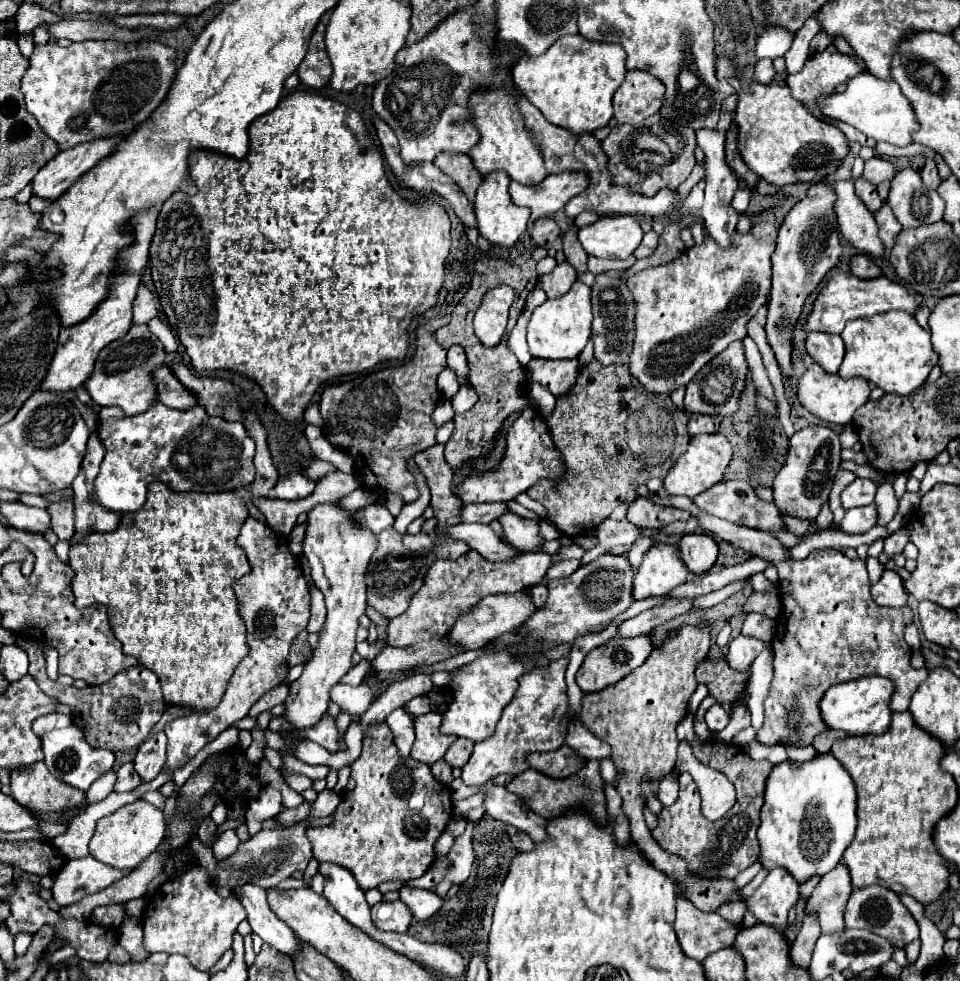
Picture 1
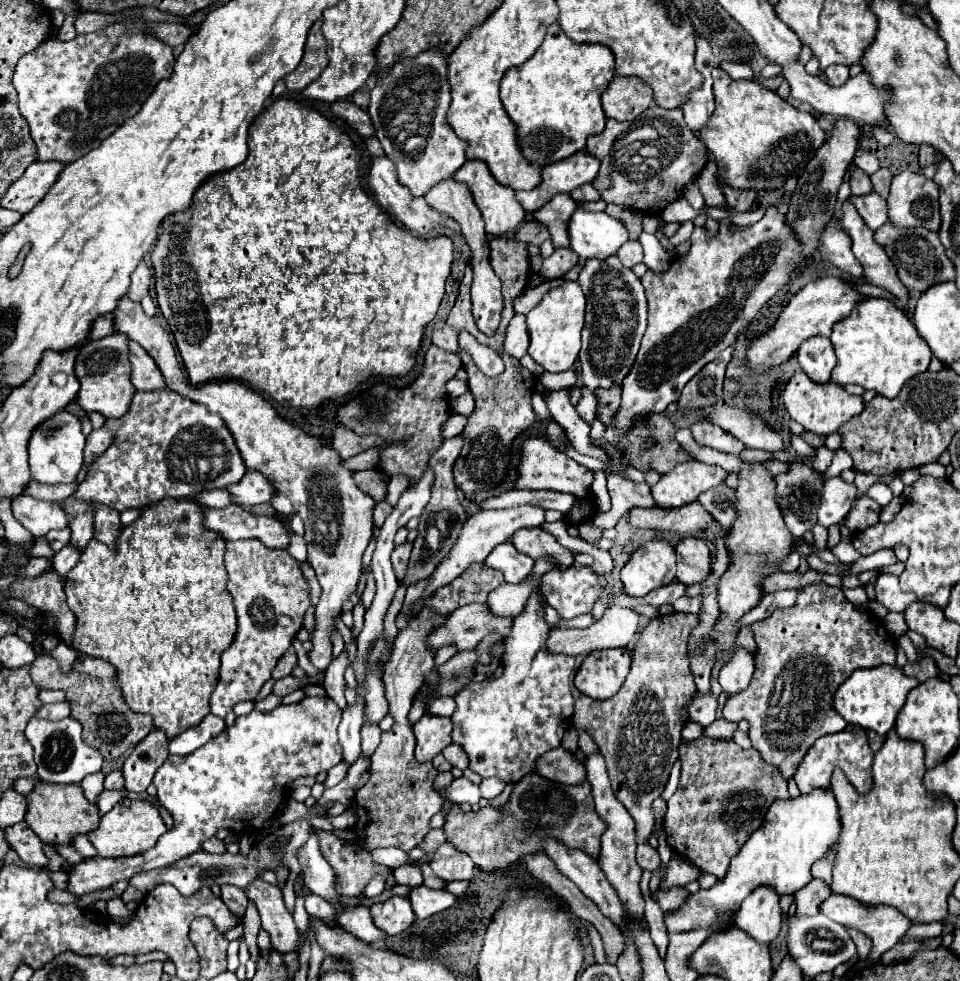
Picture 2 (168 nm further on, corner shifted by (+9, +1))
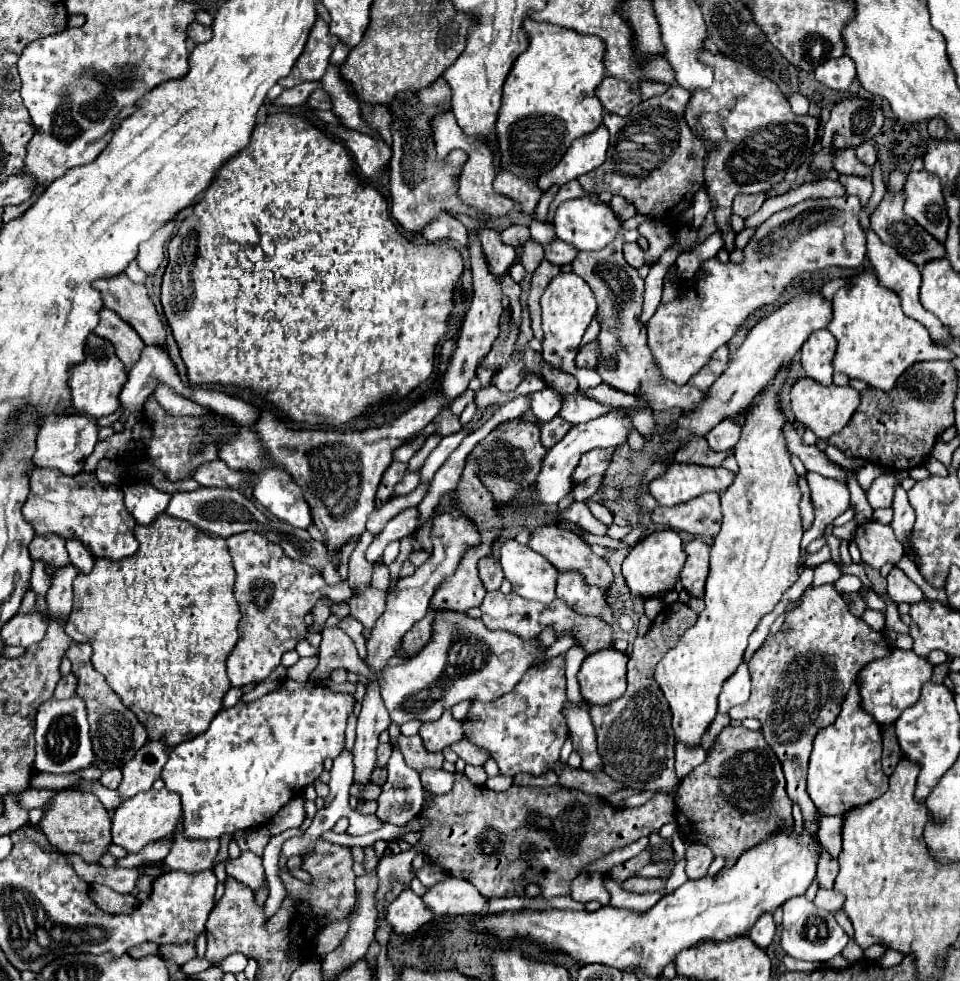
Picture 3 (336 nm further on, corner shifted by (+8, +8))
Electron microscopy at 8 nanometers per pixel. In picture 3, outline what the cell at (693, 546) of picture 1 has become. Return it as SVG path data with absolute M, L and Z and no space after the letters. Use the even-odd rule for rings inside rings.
M694 539L686 545L686 565L680 573L682 587L688 591L690 597L702 597L704 595L704 583L708 575L708 557L710 557L710 547L708 543Z

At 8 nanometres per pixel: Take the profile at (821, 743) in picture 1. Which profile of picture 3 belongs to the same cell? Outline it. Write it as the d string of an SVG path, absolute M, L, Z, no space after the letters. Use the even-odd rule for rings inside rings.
M884 725L882 727L882 737L884 737L884 753L882 753L882 767L886 775L892 775L892 771L896 769L902 751L894 733L894 725Z

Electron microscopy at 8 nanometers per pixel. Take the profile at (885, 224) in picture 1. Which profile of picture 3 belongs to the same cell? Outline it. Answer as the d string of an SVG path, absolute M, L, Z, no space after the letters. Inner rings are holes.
M840 175L838 181L844 185L846 193L860 197L862 205L868 203L872 195L872 179L870 177L856 177L856 175Z

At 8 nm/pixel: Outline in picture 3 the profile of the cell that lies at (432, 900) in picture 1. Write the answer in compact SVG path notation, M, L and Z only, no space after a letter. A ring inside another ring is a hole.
M458 877L438 881L428 889L424 901L436 915L478 915L488 907L488 897Z

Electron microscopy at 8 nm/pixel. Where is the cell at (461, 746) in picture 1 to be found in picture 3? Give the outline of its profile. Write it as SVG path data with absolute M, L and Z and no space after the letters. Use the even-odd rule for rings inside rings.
M462 739L462 741L454 743L452 749L456 751L456 755L460 759L464 759L470 765L484 765L490 759L490 753L486 749L480 749L480 747L472 745L468 739Z

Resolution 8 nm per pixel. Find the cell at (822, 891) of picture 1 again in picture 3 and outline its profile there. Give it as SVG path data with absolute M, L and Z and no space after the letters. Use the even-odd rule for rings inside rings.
M824 815L820 819L820 843L828 853L832 853L832 857L838 857L842 849L842 837L840 837L842 821L844 821L842 815L834 815L834 817Z

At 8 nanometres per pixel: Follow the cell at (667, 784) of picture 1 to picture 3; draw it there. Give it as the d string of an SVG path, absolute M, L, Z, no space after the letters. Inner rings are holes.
M456 773L456 785L452 787L452 790L443 795L431 795L430 803L427 809L422 811L422 817L428 821L428 825L426 827L422 827L422 837L420 837L420 841L412 847L411 850L406 852L401 852L396 856L383 856L378 865L378 877L380 877L380 889L378 889L378 911L380 911L380 917L382 917L382 903L384 903L384 895L388 893L391 889L391 880L393 878L401 881L409 883L415 877L413 876L411 863L414 859L414 855L426 855L432 863L436 863L438 867L442 867L442 869L446 869L450 875L454 875L454 877L462 877L462 879L466 879L466 881L470 881L480 893L484 893L486 897L524 897L526 899L526 893L524 893L524 889L526 889L526 885L528 883L538 883L540 885L540 889L542 889L542 893L538 895L540 899L552 899L552 897L558 897L558 895L570 895L570 883L584 871L584 867L586 865L590 865L590 863L594 863L594 861L598 861L598 859L602 859L604 855L608 855L610 851L614 851L614 849L620 849L620 847L626 847L626 845L630 845L630 843L634 843L634 841L638 841L640 837L648 837L650 833L658 833L660 829L662 829L662 825L666 825L666 823L672 823L674 821L674 811L676 811L676 805L674 805L674 801L672 801L672 797L668 797L666 793L656 793L652 799L648 799L642 807L636 807L636 809L614 809L614 807L610 807L608 803L604 803L604 799L602 797L598 797L598 801L592 797L592 795L586 795L586 793L582 793L582 791L576 791L576 789L566 789L566 787L562 787L562 785L554 785L554 787L516 787L516 785L512 785L508 791L502 791L502 793L496 793L496 791L490 791L490 789L486 789L486 787L478 787L478 785L472 785L468 779L466 779L466 775L464 773Z

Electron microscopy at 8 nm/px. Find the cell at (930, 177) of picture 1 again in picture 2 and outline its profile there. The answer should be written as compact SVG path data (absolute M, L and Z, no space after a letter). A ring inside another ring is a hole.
M921 146L921 150L919 150L919 164L921 164L921 168L931 164L931 162L939 162L941 158L943 156L935 148L931 148L931 146Z

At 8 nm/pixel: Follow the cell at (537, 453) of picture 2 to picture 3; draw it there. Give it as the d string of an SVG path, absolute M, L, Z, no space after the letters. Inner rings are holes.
M592 449L592 451L584 453L584 457L580 459L580 465L576 467L576 473L572 475L572 479L574 479L576 483L584 483L590 475L604 473L606 467L608 467L610 461L612 461L614 451L616 451L616 449Z

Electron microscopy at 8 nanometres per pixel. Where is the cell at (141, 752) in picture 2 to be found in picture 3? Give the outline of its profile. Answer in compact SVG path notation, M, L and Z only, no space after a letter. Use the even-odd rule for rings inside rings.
M148 741L148 743L134 755L134 759L130 759L130 761L122 767L124 777L122 777L122 783L120 783L120 787L118 787L118 797L120 797L120 801L132 799L132 797L134 797L136 793L140 793L140 791L152 789L152 783L154 783L156 779L160 779L160 773L162 773L162 769L164 769L166 761L168 761L168 747L166 747L166 743L164 743L164 741Z

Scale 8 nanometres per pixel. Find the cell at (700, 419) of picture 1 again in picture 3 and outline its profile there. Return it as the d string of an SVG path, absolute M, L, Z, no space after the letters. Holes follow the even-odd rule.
M732 419L722 421L720 425L716 425L716 429L712 429L712 433L706 435L706 441L710 443L710 447L714 451L730 451L734 449L734 445L740 439L740 425Z

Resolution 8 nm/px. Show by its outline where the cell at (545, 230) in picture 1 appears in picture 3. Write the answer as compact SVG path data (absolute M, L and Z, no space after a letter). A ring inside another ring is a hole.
M510 225L510 227L504 229L500 235L502 235L502 241L504 241L506 245L512 245L512 247L524 245L524 243L530 239L530 231L528 231L528 227L524 227L524 225Z

